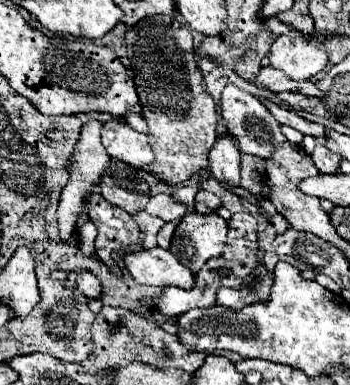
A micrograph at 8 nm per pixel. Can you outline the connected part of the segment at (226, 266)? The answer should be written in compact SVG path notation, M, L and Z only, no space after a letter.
M239 212L229 222L223 256L209 260L207 268L219 274L221 286L241 288L243 280L259 266L257 250L257 220L249 212Z

